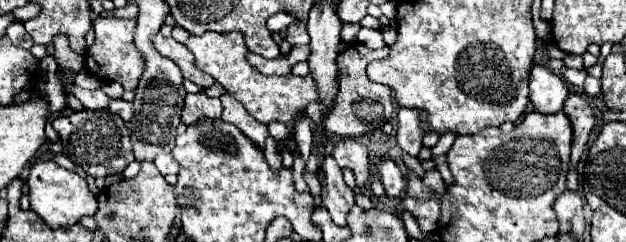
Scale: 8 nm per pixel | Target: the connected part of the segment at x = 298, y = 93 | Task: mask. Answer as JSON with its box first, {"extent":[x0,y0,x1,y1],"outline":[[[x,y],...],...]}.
{"extent":[185,32,319,126],"outline":[[[205,32],[203,36],[191,36],[185,46],[193,52],[195,56],[195,64],[211,74],[219,84],[225,86],[225,90],[237,98],[245,110],[261,124],[269,124],[273,120],[283,122],[287,126],[293,126],[295,122],[299,122],[305,114],[305,106],[309,102],[315,102],[319,98],[319,88],[315,86],[315,80],[311,76],[311,72],[307,76],[265,76],[261,72],[257,72],[255,68],[249,66],[245,54],[247,54],[247,46],[243,42],[243,36],[239,32]]]}

